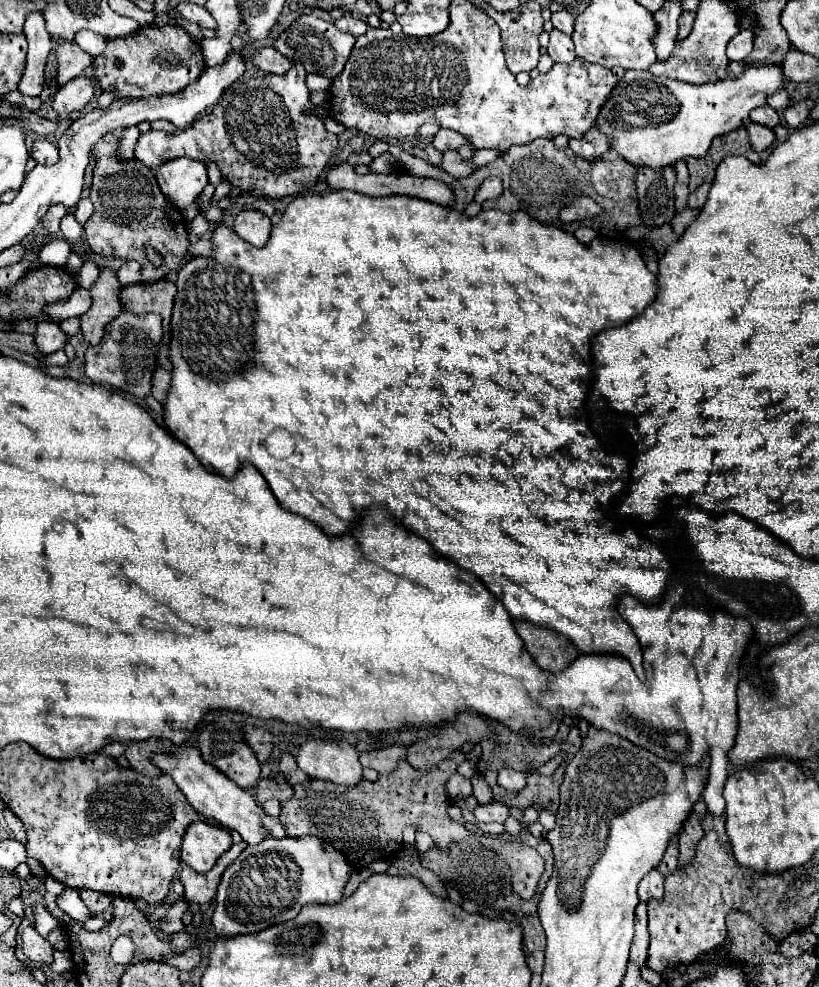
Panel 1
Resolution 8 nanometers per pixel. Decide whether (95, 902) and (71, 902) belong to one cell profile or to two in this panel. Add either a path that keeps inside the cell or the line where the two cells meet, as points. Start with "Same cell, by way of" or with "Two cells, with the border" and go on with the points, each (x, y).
Two cells, with the border (79, 890), (79, 897), (81, 897), (83, 903), (85, 903), (86, 905), (86, 908), (89, 909), (89, 911), (92, 913), (92, 916)

